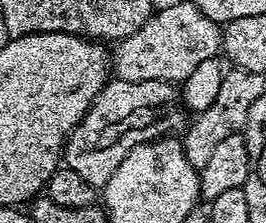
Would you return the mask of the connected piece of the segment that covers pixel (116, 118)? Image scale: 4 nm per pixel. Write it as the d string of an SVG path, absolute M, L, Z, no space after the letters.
M120 78L108 81L103 91L91 102L73 132L67 137L67 144L61 155L66 169L77 172L89 185L103 188L111 176L111 166L118 166L131 150L131 130L127 126L135 126L135 122L127 122L127 118L135 118L131 114L131 106L180 106L181 98L176 87L161 80L145 80L144 82L126 82Z

